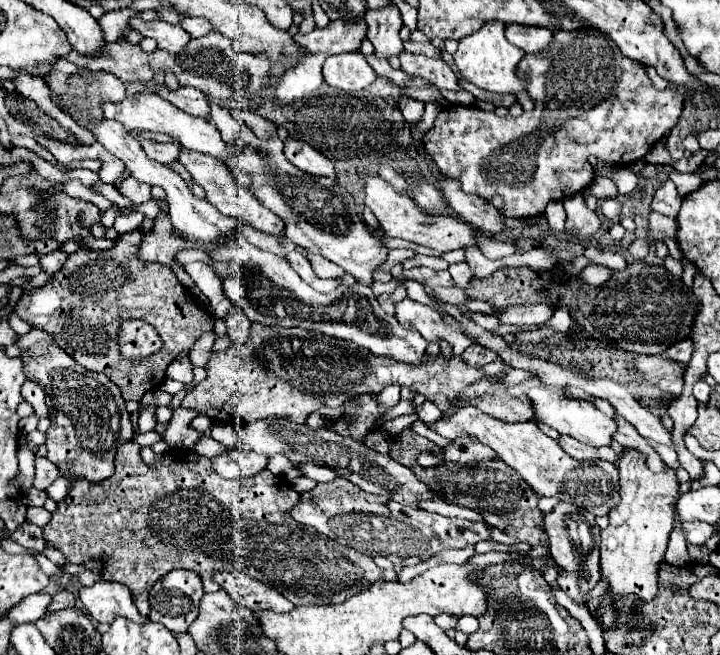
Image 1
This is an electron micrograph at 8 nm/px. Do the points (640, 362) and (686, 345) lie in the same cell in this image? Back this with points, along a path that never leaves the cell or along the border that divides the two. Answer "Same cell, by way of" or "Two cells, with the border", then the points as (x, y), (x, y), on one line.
Two cells, with the border (663, 355), (670, 358), (670, 360), (675, 360), (676, 362), (681, 362), (682, 364), (687, 365)

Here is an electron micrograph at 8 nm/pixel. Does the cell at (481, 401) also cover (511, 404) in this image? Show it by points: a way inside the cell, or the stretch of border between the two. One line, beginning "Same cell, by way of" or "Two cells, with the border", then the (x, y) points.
Same cell, by way of (496, 409)

